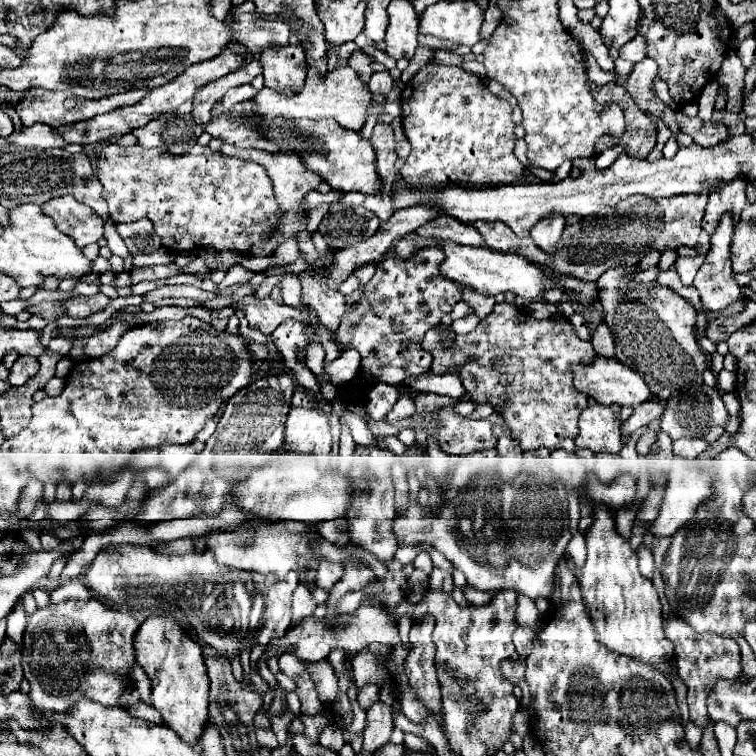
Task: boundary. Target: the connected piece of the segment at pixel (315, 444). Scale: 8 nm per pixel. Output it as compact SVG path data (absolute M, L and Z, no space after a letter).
M291 408L285 424L285 448L295 448L297 452L329 452L333 446L329 420L331 414L319 408Z

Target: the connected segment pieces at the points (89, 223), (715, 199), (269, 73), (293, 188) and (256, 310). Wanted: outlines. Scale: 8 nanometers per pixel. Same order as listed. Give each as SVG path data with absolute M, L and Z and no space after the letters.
M73 196L51 198L41 204L41 210L55 220L61 232L75 240L77 248L99 242L103 238L103 220L95 210L81 204Z
M733 180L733 184L727 184L725 188L719 188L717 192L709 194L707 210L705 210L705 220L703 220L703 230L713 236L717 230L721 218L725 212L733 216L733 222L739 222L739 214L743 206L747 204L745 196L745 180Z
M283 46L269 48L259 54L259 62L263 66L265 86L273 88L281 94L295 94L301 90L305 80L305 52L301 46Z
M223 144L221 154L263 164L269 178L273 180L275 200L283 212L289 212L291 208L299 206L305 194L317 190L319 184L323 182L323 178L317 172L309 170L295 154L277 156L261 150L239 150L233 144Z
M245 294L235 298L231 306L247 314L245 318L249 320L251 328L257 328L265 334L271 334L287 318L305 318L309 322L307 312L299 312L287 304L277 304L271 296L259 298L257 294Z

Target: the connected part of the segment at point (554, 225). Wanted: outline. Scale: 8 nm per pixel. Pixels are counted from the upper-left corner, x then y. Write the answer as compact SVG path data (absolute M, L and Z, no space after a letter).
M551 216L549 220L539 220L531 228L531 238L533 242L549 256L559 252L559 240L565 228L565 218L563 216Z

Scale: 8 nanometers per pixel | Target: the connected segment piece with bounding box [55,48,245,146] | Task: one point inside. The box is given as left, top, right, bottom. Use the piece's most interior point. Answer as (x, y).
(176, 97)

